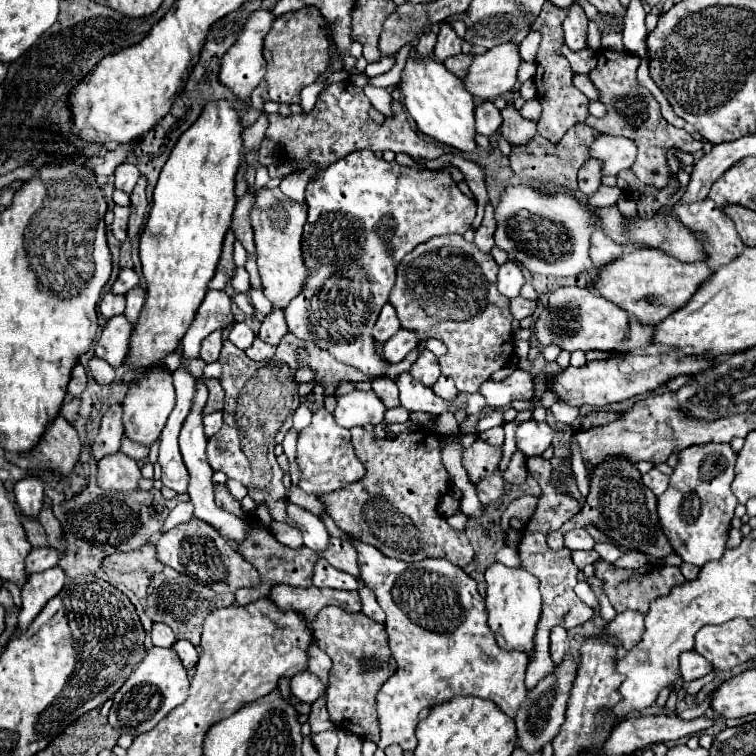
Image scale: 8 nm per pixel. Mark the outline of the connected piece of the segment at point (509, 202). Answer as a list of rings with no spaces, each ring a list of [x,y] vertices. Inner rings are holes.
[[[508,185],[500,193],[494,219],[494,245],[506,251],[510,261],[518,261],[530,273],[546,277],[572,277],[588,271],[592,267],[590,239],[596,227],[602,227],[602,231],[620,245],[642,245],[646,249],[658,249],[682,263],[696,263],[708,257],[698,233],[682,225],[674,215],[662,217],[656,213],[652,217],[624,217],[616,205],[588,207],[564,191],[542,193],[526,185]]]

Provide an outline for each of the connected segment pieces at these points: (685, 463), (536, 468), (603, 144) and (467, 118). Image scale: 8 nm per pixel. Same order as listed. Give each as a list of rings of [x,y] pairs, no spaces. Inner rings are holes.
[[[729,443],[692,445],[678,455],[678,465],[670,475],[670,485],[658,497],[658,519],[674,553],[678,553],[684,563],[702,567],[708,561],[720,559],[726,551],[730,519],[738,505],[730,489],[734,463],[736,453]]]
[[[526,457],[526,469],[528,469],[528,475],[532,475],[542,487],[538,507],[534,515],[530,517],[530,521],[526,523],[522,531],[522,539],[518,543],[520,567],[530,571],[534,577],[538,577],[540,593],[542,593],[542,617],[540,617],[538,631],[536,631],[536,653],[530,659],[530,665],[526,669],[526,687],[532,689],[542,677],[546,677],[554,669],[554,663],[550,659],[550,639],[548,639],[552,627],[556,625],[578,627],[586,623],[594,611],[584,601],[580,601],[574,593],[574,585],[578,583],[576,579],[578,567],[572,563],[571,551],[567,547],[564,547],[562,551],[552,551],[546,543],[546,537],[550,531],[560,529],[570,517],[574,517],[580,511],[578,501],[572,495],[568,495],[564,489],[560,489],[560,485],[552,477],[550,461],[546,461],[544,457]]]
[[[598,135],[588,147],[588,159],[598,159],[602,163],[602,175],[618,175],[622,169],[628,169],[636,153],[634,141],[614,135]]]
[[[408,57],[400,77],[400,91],[408,115],[416,121],[424,135],[464,153],[472,153],[476,149],[474,97],[462,87],[462,81],[454,73],[446,71],[444,63],[430,57]]]

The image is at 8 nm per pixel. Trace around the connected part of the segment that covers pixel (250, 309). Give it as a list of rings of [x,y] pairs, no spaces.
[[[238,293],[233,298],[233,301],[236,303],[236,305],[239,307],[239,309],[246,315],[253,315],[255,312],[255,309],[253,305],[250,302],[250,299],[247,294],[244,293]]]

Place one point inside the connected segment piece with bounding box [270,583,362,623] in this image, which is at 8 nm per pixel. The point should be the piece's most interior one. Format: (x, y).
(309, 601)

